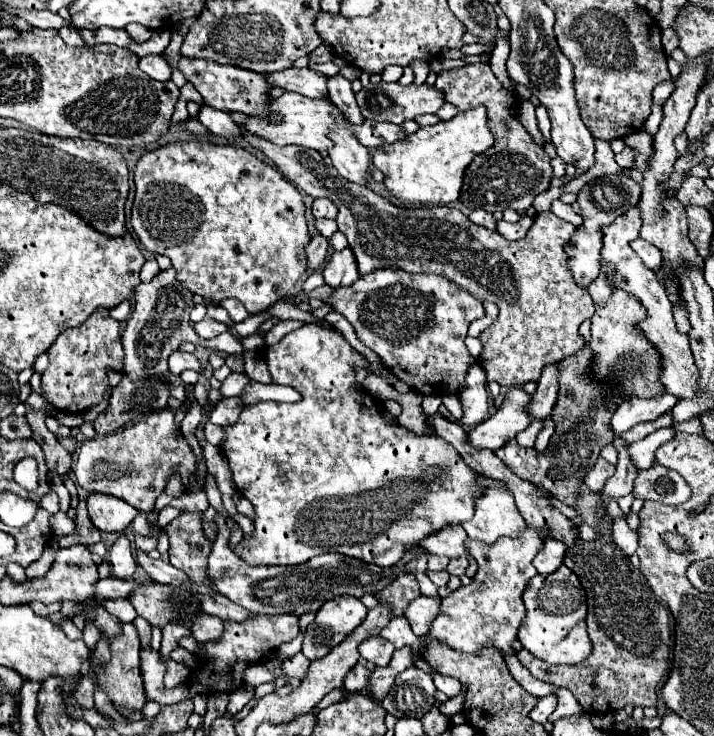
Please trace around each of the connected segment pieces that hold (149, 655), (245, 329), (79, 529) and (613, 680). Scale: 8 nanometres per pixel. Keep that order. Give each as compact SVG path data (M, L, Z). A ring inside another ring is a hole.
M152 647L140 649L140 669L142 669L142 679L144 679L146 701L170 705L170 703L178 703L178 699L182 701L186 697L186 691L182 691L180 687L176 687L176 689L164 687L166 665L162 663L160 655Z
M250 317L250 319L242 321L242 323L232 323L232 321L230 321L230 325L236 327L238 335L254 335L256 329L258 329L264 321L266 321L266 317Z
M80 501L78 507L76 507L74 525L75 531L73 534L54 538L60 548L68 548L77 544L94 545L94 543L100 541L100 531L90 523L84 501Z
M614 441L614 447L618 449L618 465L616 473L600 491L598 537L590 543L582 539L574 541L564 557L564 565L580 579L586 591L588 635L594 649L578 665L550 665L538 661L532 653L526 653L526 649L516 653L520 663L536 679L546 683L552 679L554 685L568 689L588 715L604 715L626 705L656 707L656 691L668 673L670 657L670 617L666 607L654 597L644 575L638 569L634 571L628 555L612 543L612 521L606 513L606 501L632 493L632 483L638 475L628 457L628 445L624 441Z

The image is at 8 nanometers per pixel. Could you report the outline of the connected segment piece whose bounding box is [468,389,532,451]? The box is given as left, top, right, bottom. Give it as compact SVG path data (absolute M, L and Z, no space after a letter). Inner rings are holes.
M510 389L500 409L468 433L470 445L474 445L474 449L496 451L514 439L516 433L524 431L532 421L532 417L526 413L528 403L530 395L526 395L522 389Z

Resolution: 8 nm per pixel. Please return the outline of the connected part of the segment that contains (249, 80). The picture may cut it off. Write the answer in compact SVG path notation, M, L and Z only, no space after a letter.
M182 55L178 59L178 71L182 71L182 75L196 87L204 103L214 109L240 111L246 115L268 113L266 107L270 105L270 99L268 99L270 85L262 79L260 73L238 69L234 65L218 65L216 61L202 61L202 59L190 61L190 57L182 57Z

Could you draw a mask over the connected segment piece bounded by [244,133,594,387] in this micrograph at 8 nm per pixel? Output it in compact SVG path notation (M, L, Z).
M244 133L244 137L250 141L252 147L260 149L298 189L306 191L312 197L326 197L334 201L334 205L340 211L340 217L336 217L338 229L346 235L350 249L356 255L360 275L366 275L382 267L404 269L408 273L438 273L448 277L468 293L472 293L472 297L482 301L488 299L498 305L502 317L498 317L494 325L490 325L486 331L480 333L482 353L478 361L486 373L486 385L498 383L502 387L522 387L530 381L538 383L542 369L546 365L558 363L562 361L562 357L568 357L586 345L578 333L578 327L582 321L588 321L594 315L594 301L590 299L588 291L578 287L570 277L570 269L566 263L568 257L564 253L564 243L568 243L576 227L558 219L552 211L537 213L534 225L524 239L508 241L500 237L496 231L488 231L482 229L480 225L470 223L468 217L454 207L434 205L434 207L420 207L420 209L400 209L392 205L388 199L370 191L368 187L354 185L352 181L340 177L334 167L328 167L322 161L318 151L302 149L298 145L278 147L250 133Z

